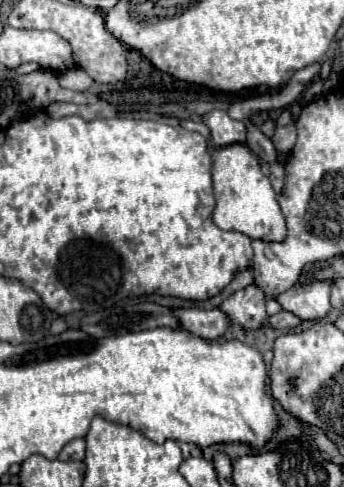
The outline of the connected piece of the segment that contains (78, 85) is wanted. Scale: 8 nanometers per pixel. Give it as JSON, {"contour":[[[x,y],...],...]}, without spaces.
{"contour":[[[69,67],[59,75],[59,83],[63,87],[73,87],[73,89],[87,89],[91,87],[91,77],[81,69],[81,67]]]}

